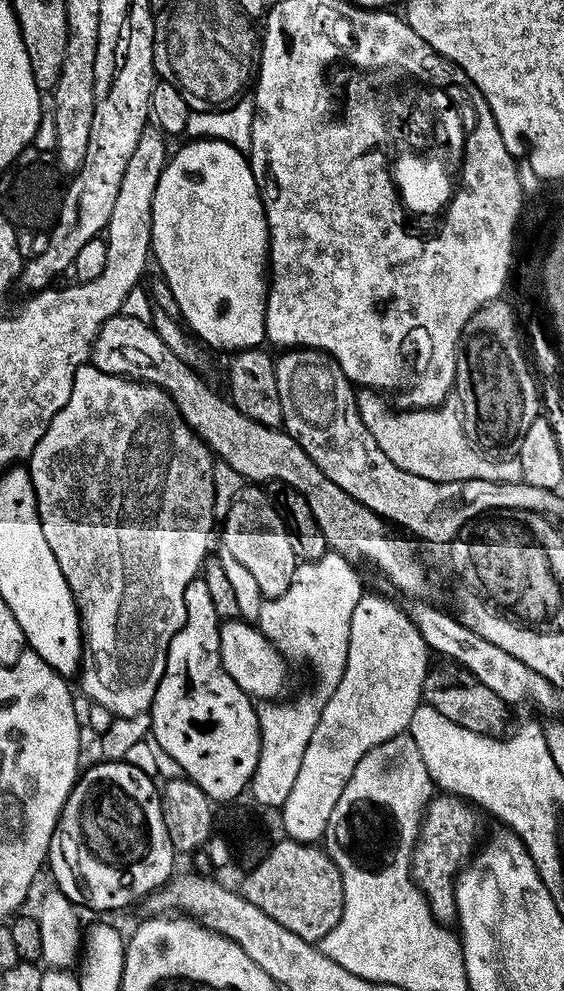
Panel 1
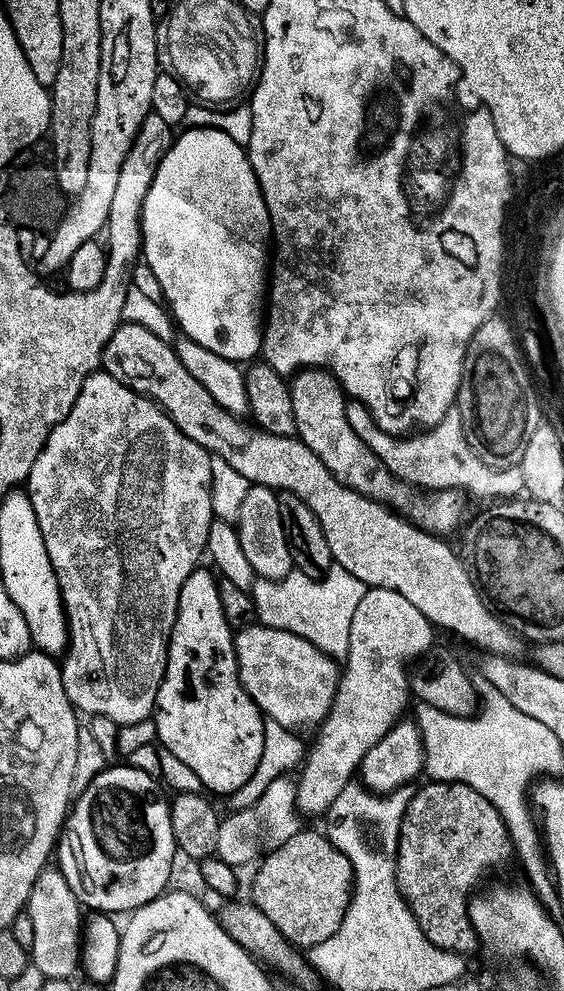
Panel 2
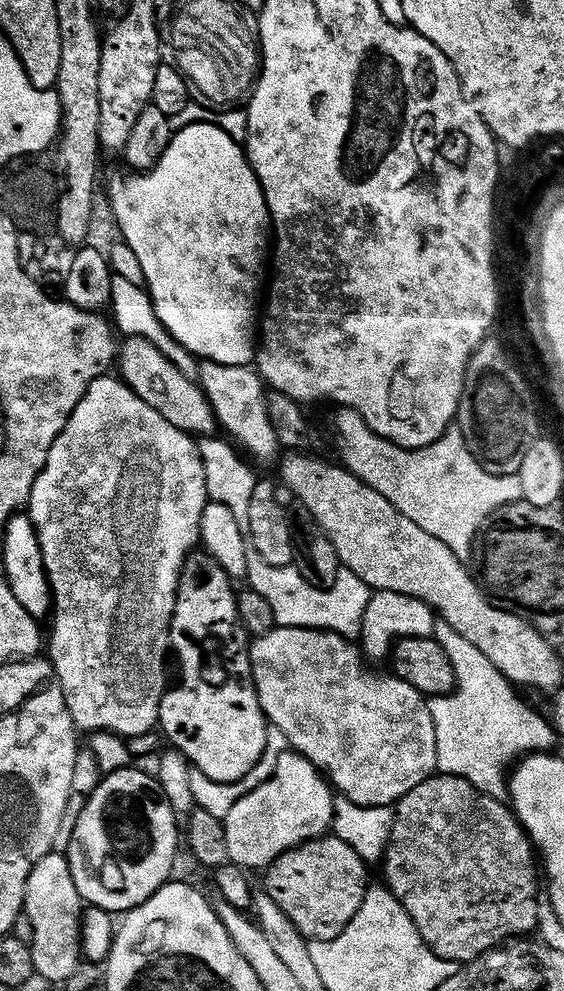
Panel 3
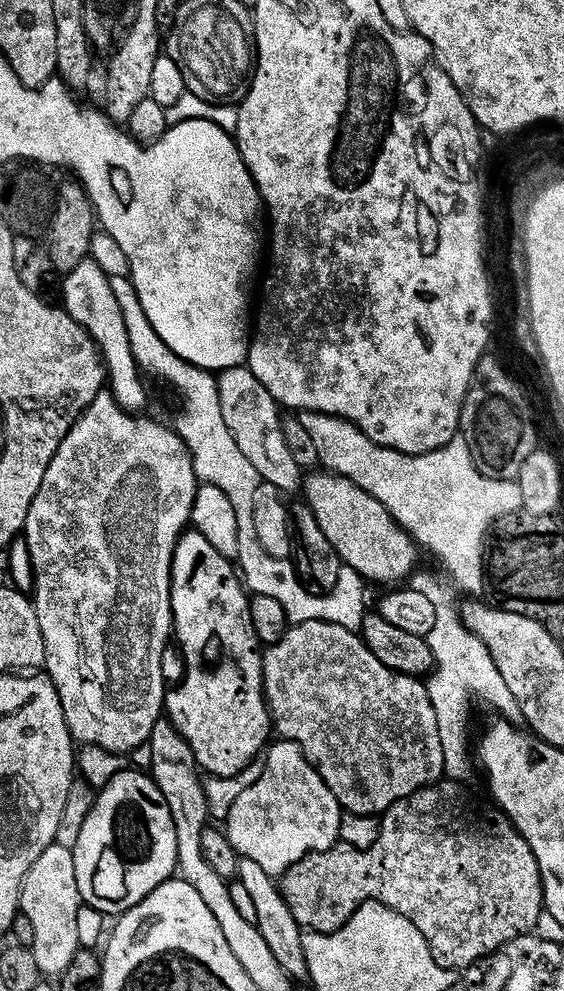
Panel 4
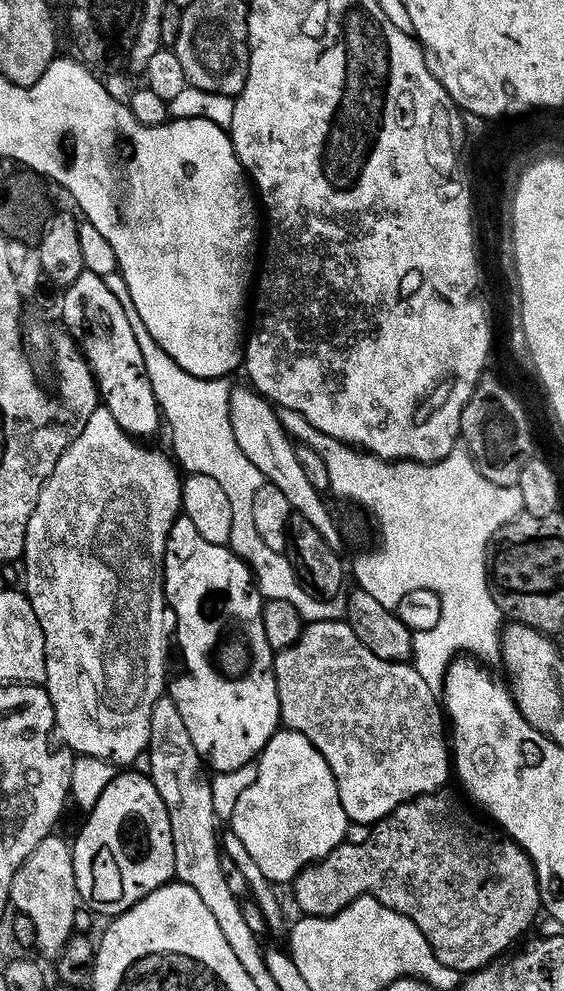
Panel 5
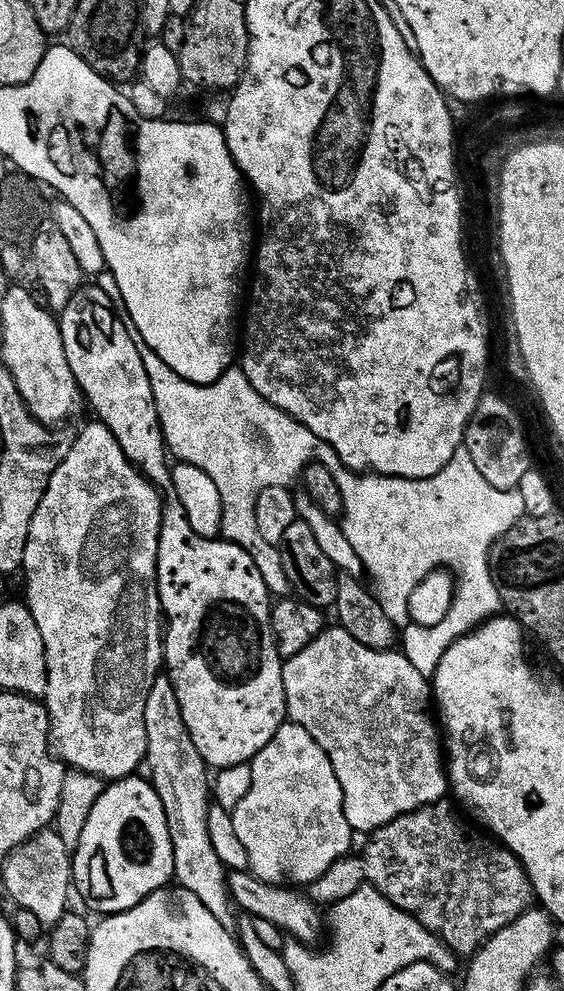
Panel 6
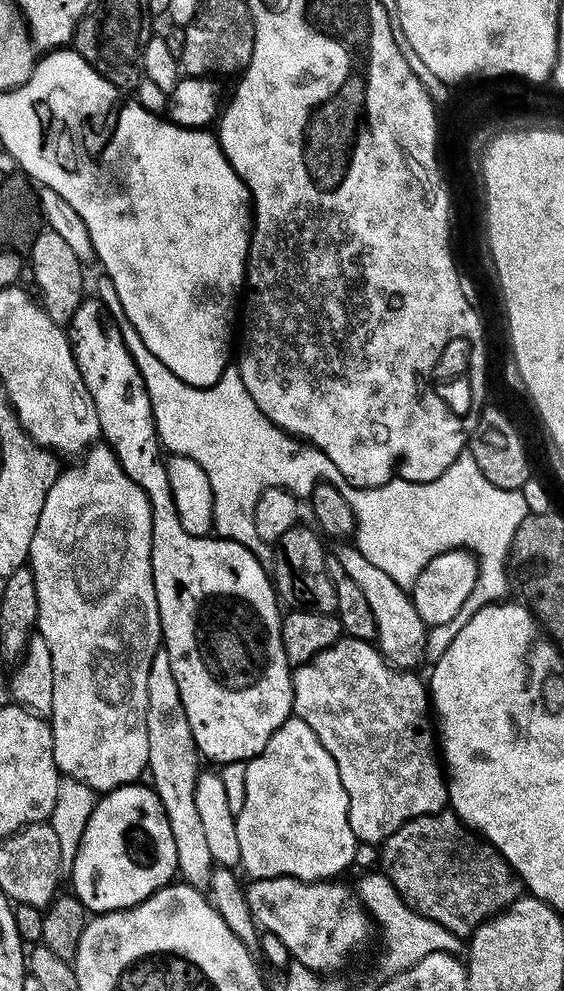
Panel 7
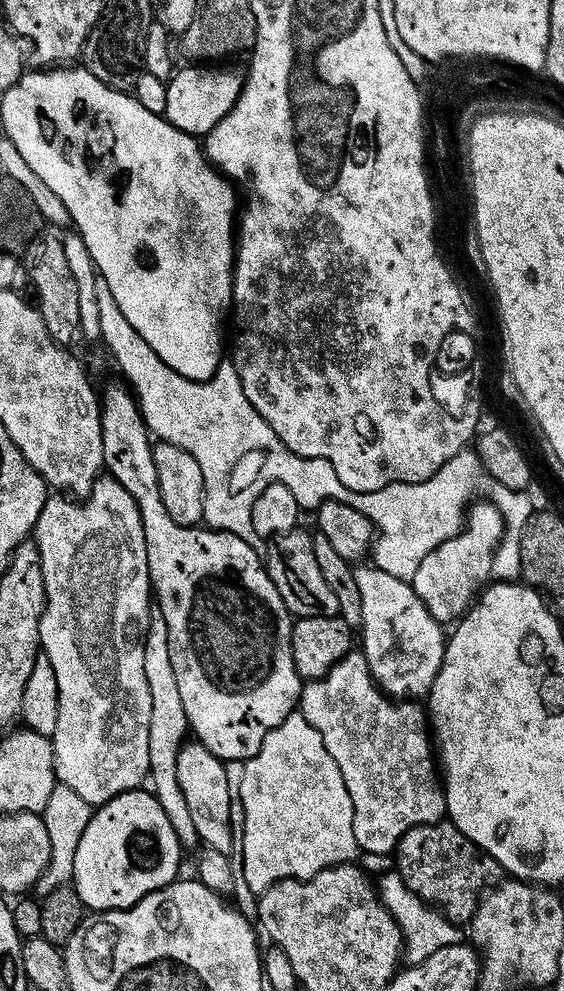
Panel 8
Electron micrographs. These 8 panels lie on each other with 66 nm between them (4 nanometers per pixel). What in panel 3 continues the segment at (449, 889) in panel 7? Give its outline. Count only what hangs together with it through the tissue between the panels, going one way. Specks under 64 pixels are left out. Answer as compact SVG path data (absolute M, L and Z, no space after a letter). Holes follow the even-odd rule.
M427 776L396 801L388 847L382 856L384 876L388 879L386 887L398 898L406 914L410 914L426 946L430 946L434 955L457 962L478 958L509 938L531 933L528 931L541 919L536 900L538 860L528 833L521 829L511 811L505 810L500 820L492 812L484 816L476 795L477 789L461 776ZM325 834L284 852L269 864L263 873L262 888L274 898L274 902L278 902L282 914L286 914L286 918L290 918L309 941L332 940L342 934L350 918L354 918L369 890L368 868L363 859L365 857L342 842L342 838Z

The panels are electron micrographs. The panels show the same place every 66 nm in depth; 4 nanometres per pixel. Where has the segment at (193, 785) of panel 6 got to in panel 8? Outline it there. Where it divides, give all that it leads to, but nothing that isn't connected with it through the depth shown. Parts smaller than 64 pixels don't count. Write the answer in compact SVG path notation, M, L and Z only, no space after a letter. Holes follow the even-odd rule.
M158 610L153 611L148 623L142 666L146 670L146 686L150 686L150 766L148 767L150 784L152 780L150 788L162 810L166 810L166 818L170 818L170 826L174 826L174 834L181 849L188 850L192 847L195 849L201 843L201 838L198 830L194 830L194 821L186 806L186 798L182 798L182 786L178 786L178 754L186 743L190 729L186 710L182 710L182 697L178 694L174 666L170 666L170 642L166 630L166 618L162 618Z

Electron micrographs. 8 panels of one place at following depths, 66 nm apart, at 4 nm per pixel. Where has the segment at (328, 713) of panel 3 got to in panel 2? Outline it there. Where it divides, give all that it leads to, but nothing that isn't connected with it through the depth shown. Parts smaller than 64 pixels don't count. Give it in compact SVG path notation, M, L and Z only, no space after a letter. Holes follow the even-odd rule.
M259 622L243 625L235 633L234 643L240 684L267 719L301 730L307 724L319 725L328 715L338 689L338 664L318 645L284 628L268 628Z

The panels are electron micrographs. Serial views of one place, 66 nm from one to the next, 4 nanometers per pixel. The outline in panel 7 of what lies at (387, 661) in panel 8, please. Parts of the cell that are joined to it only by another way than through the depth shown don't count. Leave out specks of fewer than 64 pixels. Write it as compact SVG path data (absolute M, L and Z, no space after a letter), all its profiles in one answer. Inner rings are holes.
M344 542L340 549L335 549L334 555L342 562L342 570L355 582L362 594L366 594L366 602L374 614L376 623L376 639L374 641L381 656L397 670L419 669L420 660L425 659L426 625L418 610L412 604L412 597L390 575L380 570L360 553L355 543Z

